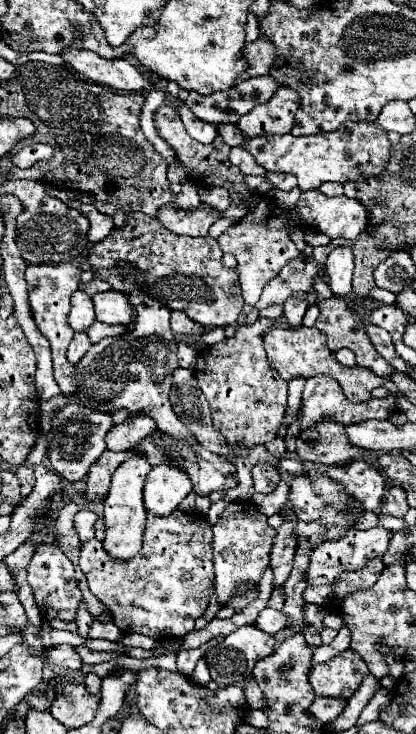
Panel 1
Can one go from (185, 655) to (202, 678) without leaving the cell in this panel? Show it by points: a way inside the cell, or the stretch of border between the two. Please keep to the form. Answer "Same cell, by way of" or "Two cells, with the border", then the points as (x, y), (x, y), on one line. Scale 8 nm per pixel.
Two cells, with the border (190, 677), (192, 675), (192, 672), (194, 672), (194, 670), (196, 669), (198, 662), (203, 657), (205, 657)

